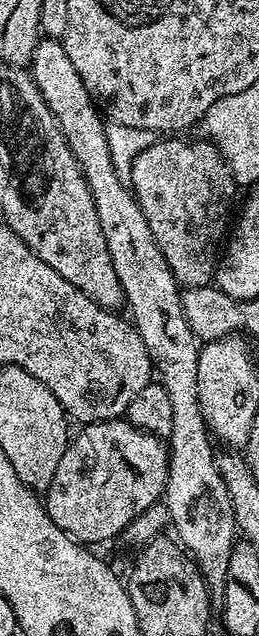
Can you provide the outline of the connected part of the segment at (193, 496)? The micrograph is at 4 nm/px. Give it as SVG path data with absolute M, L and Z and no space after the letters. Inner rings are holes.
M48 37L42 38L33 54L31 74L33 82L41 90L43 101L49 106L49 112L55 115L57 122L61 124L61 131L65 134L65 139L73 150L78 167L81 168L81 178L87 181L87 185L91 189L91 197L95 201L99 225L103 229L103 237L107 241L107 253L111 253L111 265L115 265L115 277L119 277L119 285L125 294L124 306L129 307L130 313L128 312L128 314L131 316L131 322L137 328L139 337L143 337L143 345L147 345L149 360L153 362L153 369L159 376L159 383L165 387L168 396L171 397L174 417L172 418L171 433L167 438L169 472L165 482L163 504L168 511L168 522L172 529L174 527L177 530L176 542L188 552L193 562L197 564L202 577L205 578L206 585L209 586L210 596L219 601L225 595L225 574L227 573L229 558L233 552L235 536L239 530L233 518L232 501L228 497L227 485L224 484L223 477L220 475L220 470L215 462L211 432L205 425L205 418L199 405L197 370L199 369L201 347L195 333L191 333L191 325L187 325L187 317L183 313L182 288L179 286L177 278L171 273L171 269L167 265L167 257L163 257L163 253L151 233L151 225L147 225L147 217L143 217L143 209L139 209L137 200L134 199L132 190L127 186L122 172L120 175L116 165L113 164L113 151L109 148L108 137L105 136L106 120L103 118L93 96L83 85L79 73L75 73L75 65L71 65L71 57L67 57L64 42Z

